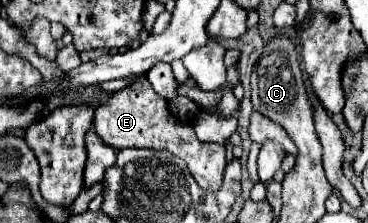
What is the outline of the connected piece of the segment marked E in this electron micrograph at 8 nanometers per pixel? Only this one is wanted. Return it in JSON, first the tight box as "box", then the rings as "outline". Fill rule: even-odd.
{"box":[93,80,227,192],"outline":[[[141,80],[141,82],[127,86],[125,90],[113,92],[103,104],[97,106],[93,126],[95,126],[97,136],[105,144],[111,144],[115,150],[123,150],[123,148],[167,150],[185,160],[189,172],[193,174],[201,190],[217,192],[221,188],[225,166],[227,166],[225,146],[213,144],[213,142],[201,142],[195,136],[193,124],[183,122],[177,116],[173,116],[173,112],[169,110],[169,102],[153,92],[149,80]]]}

